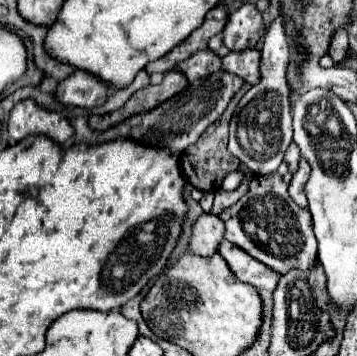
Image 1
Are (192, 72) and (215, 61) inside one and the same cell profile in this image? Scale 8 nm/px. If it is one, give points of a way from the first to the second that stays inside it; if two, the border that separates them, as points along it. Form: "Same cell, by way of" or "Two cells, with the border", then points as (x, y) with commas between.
Same cell, by way of (204, 63)

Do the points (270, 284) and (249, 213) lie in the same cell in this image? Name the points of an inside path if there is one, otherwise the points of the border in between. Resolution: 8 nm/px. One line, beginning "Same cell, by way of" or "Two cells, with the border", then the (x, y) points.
Two cells, with the border (225, 239), (235, 244), (236, 247), (241, 248), (241, 250), (244, 250), (255, 260), (271, 268), (272, 271), (282, 275)

